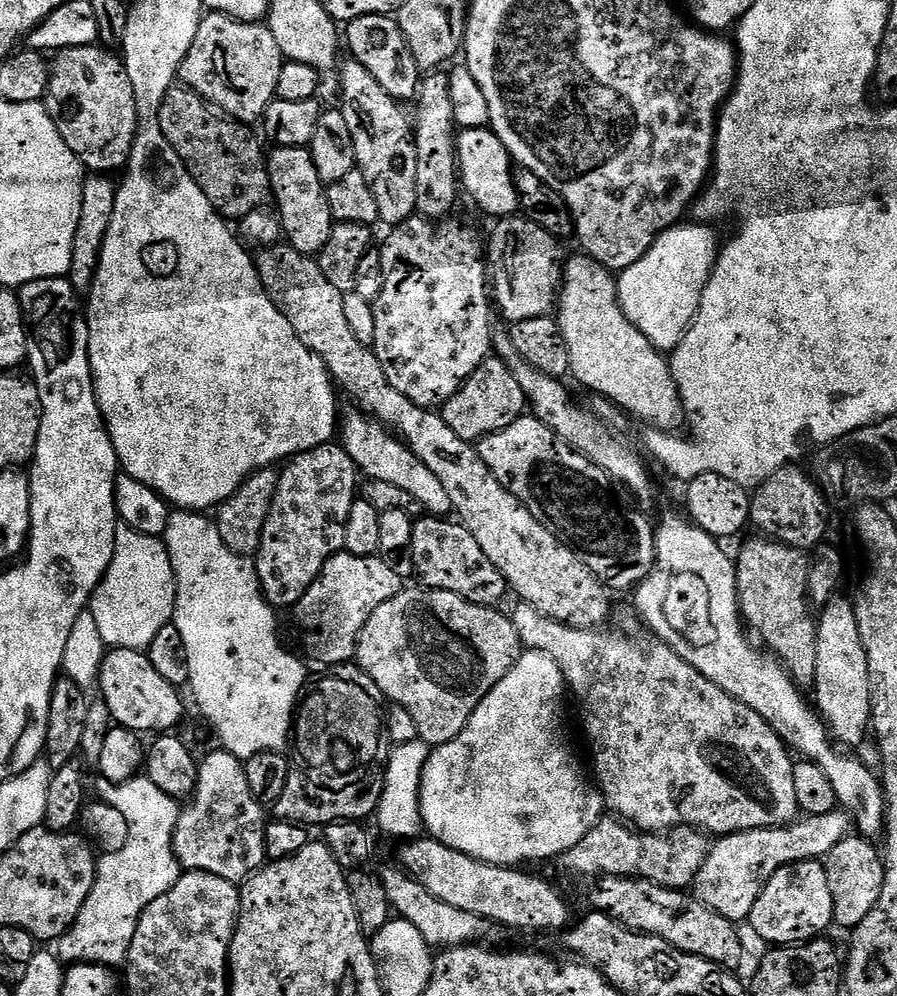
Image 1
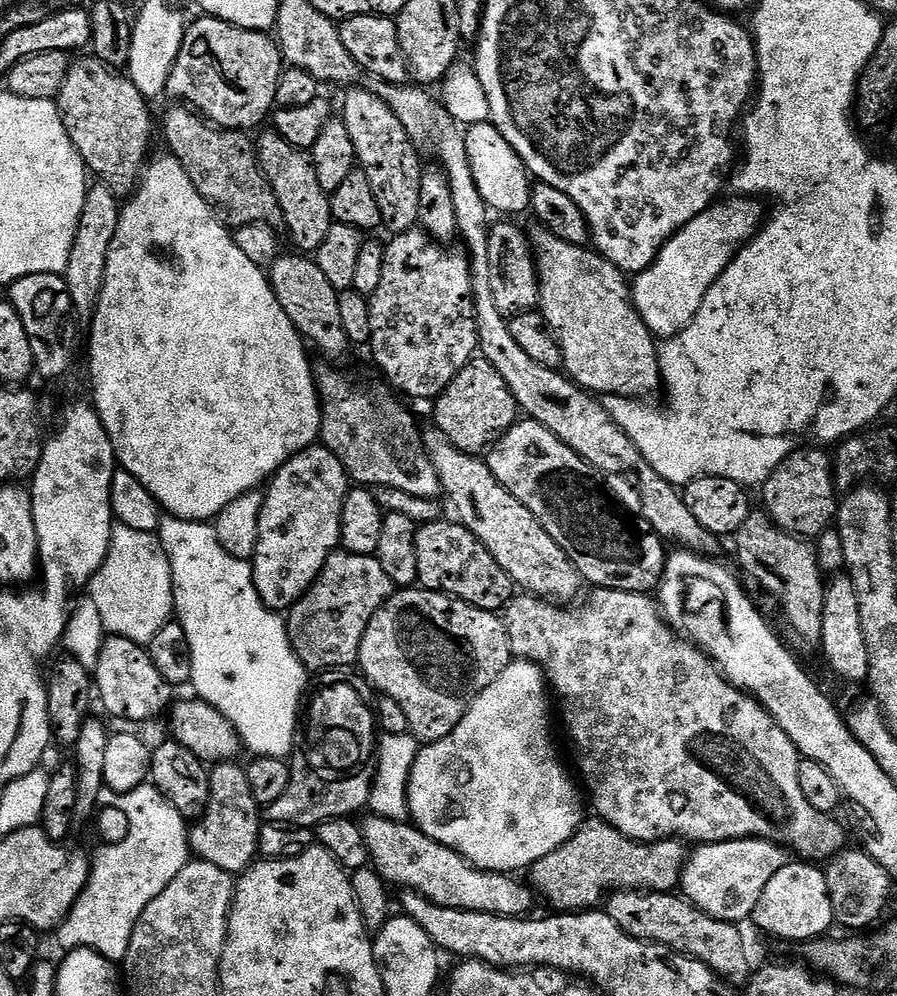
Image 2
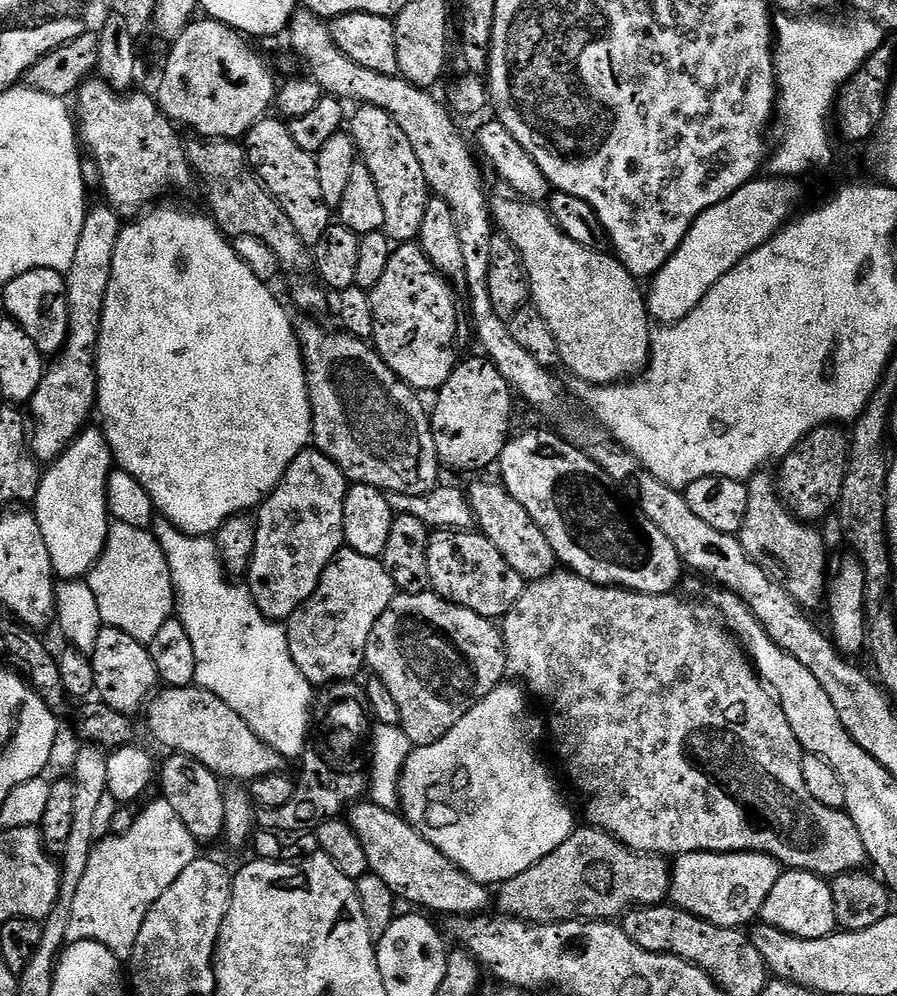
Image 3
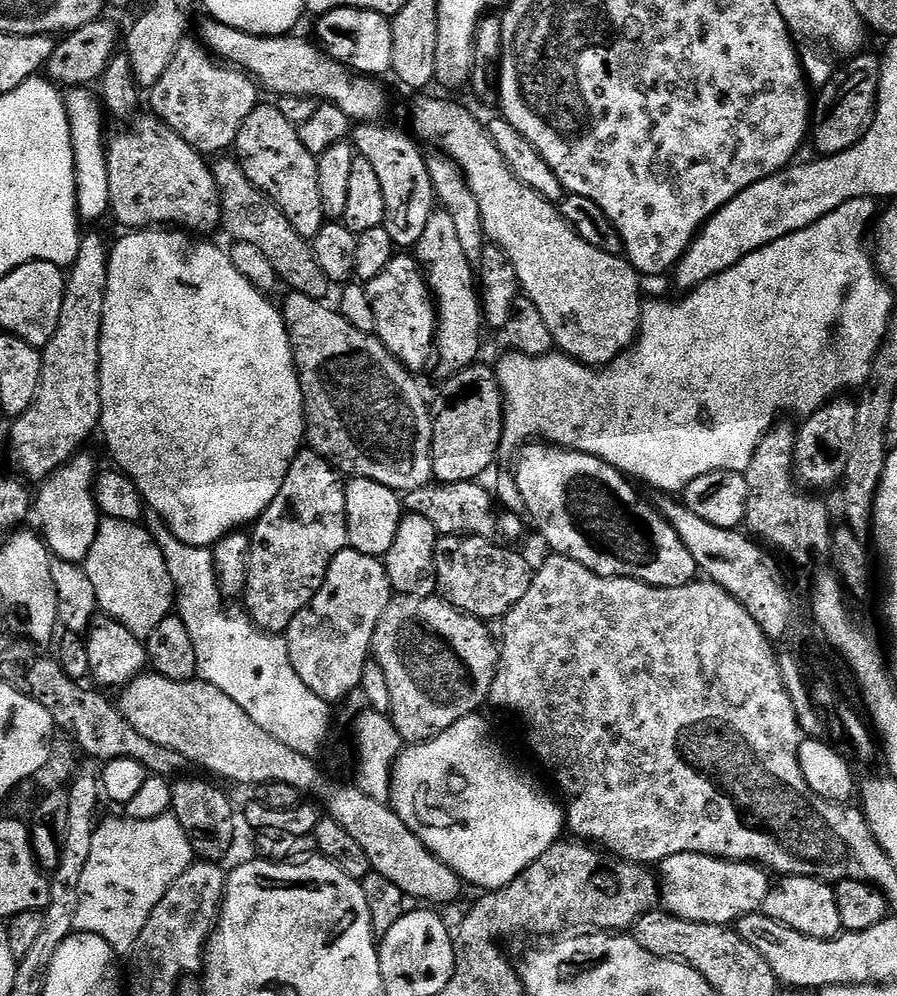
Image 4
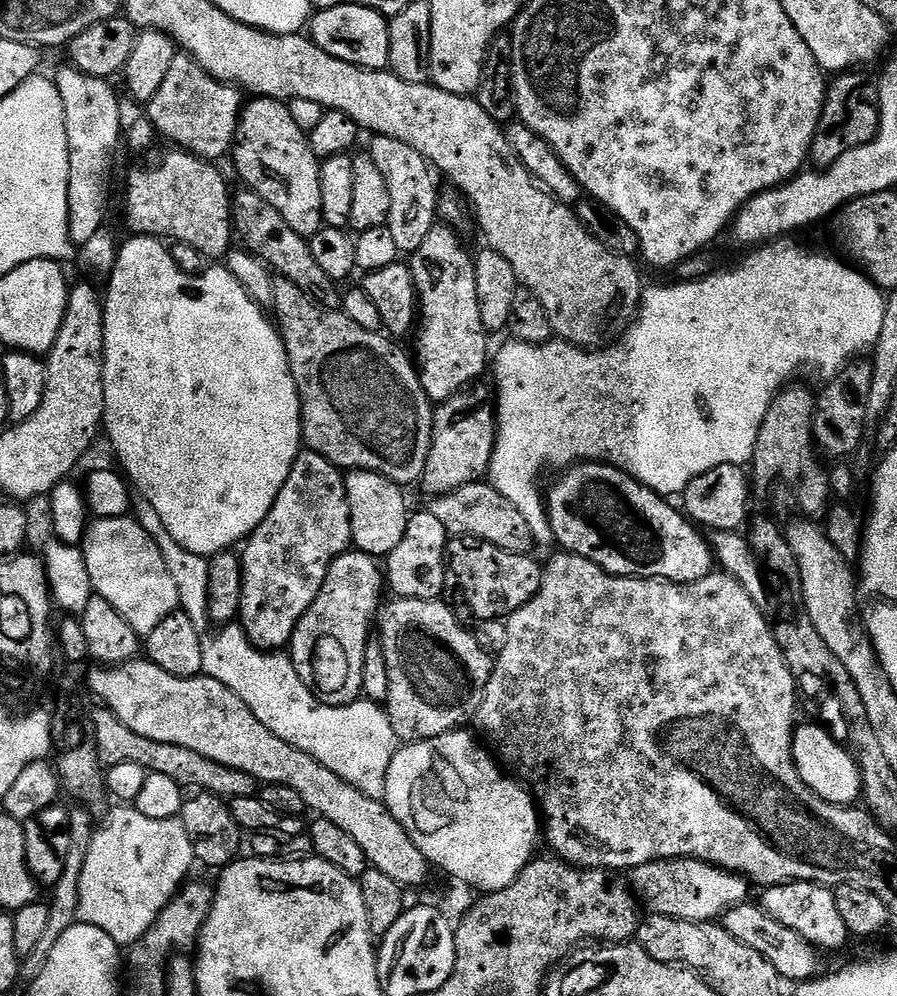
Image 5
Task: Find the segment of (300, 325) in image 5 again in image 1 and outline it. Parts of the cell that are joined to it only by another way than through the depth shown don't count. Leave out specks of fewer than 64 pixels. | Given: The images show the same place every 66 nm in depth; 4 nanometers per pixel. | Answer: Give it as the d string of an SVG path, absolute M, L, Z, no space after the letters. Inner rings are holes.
M351 411L339 417L338 443L352 459L357 473L370 480L390 482L390 486L398 486L398 490L405 492L413 502L421 504L425 513L437 518L447 517L452 512L452 503L446 490L442 490L442 482L438 482L438 478L434 478L434 474L430 474L430 470L426 470L420 459L395 435L389 434L363 412Z

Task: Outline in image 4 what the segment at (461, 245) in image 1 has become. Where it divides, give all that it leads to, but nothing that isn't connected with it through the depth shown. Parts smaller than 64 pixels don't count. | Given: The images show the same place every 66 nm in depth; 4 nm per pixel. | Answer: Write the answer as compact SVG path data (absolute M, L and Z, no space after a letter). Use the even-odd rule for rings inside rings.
M412 254L393 256L390 266L378 274L378 278L367 281L370 306L374 309L375 336L402 362L413 374L433 363L438 329L438 305L428 291L428 281L420 264Z

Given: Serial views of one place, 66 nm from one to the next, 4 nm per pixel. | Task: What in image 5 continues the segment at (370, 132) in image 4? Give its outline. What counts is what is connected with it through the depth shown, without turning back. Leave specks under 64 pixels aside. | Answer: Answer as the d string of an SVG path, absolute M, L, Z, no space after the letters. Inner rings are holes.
M376 136L373 141L370 154L382 174L386 174L386 186L390 186L390 218L386 227L400 253L410 254L418 250L418 246L422 246L426 234L430 234L430 230L438 222L441 193L436 192L437 177L428 159L418 154L414 146L406 146L406 142L398 142L398 138L389 136Z

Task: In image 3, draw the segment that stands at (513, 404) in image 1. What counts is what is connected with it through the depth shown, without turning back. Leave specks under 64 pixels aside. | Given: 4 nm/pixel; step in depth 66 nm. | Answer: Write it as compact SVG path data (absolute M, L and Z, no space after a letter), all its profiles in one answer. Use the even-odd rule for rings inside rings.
M480 354L470 357L469 360L461 359L457 363L456 369L450 374L448 381L435 393L434 399L436 399L436 405L431 405L430 419L432 421L432 433L434 434L434 446L441 465L445 469L453 468L456 472L480 472L483 468L490 467L491 464L493 467L499 461L502 450L507 446L514 432L514 429L512 429L512 400L514 401L514 393L512 387L506 382L506 378L502 378L502 374L498 374L498 366L494 366L491 360Z

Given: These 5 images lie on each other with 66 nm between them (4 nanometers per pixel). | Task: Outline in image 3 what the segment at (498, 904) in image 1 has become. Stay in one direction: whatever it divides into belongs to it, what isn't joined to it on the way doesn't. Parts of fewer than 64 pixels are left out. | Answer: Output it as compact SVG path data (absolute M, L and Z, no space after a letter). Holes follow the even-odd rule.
M357 802L347 809L348 824L358 834L362 850L366 850L369 869L382 878L401 901L417 904L417 909L445 912L451 918L467 918L483 913L488 904L489 885L470 878L446 854L442 854L399 811L391 812L371 802Z

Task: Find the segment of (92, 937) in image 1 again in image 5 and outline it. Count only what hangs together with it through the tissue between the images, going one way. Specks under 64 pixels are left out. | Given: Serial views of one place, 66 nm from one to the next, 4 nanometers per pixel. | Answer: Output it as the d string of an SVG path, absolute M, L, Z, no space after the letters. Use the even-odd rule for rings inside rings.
M134 806L116 807L118 808L109 814L108 821L93 831L90 850L82 866L82 882L78 886L76 919L82 924L98 926L98 930L110 934L116 944L131 946L151 930L158 914L162 914L164 907L189 879L188 871L194 868L194 857L190 838L186 838L186 830L179 819L146 818L146 814L142 814Z

